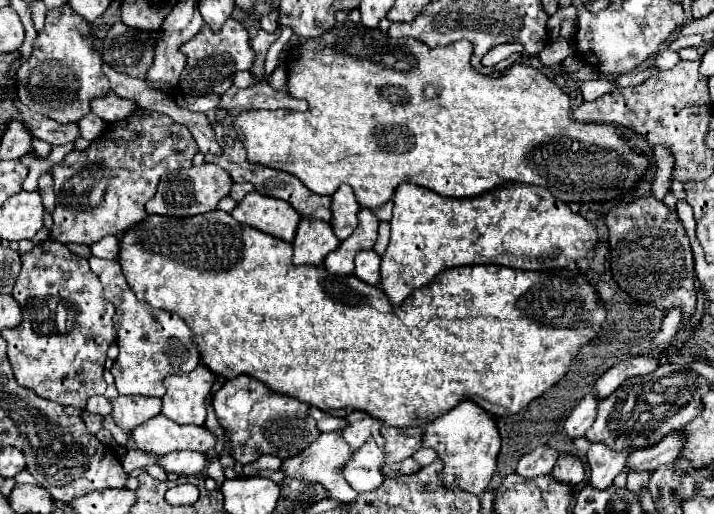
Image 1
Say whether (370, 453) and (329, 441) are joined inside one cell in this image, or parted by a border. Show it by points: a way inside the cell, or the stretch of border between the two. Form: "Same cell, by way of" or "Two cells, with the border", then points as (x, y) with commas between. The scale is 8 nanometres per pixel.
Two cells, with the border (353, 451), (351, 458), (347, 459), (346, 463), (343, 463), (343, 468), (341, 469), (340, 473)

